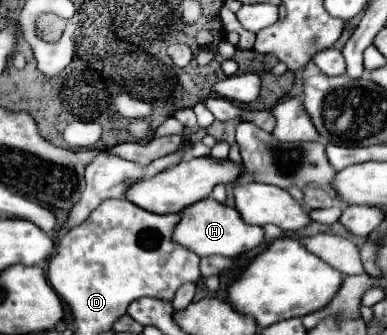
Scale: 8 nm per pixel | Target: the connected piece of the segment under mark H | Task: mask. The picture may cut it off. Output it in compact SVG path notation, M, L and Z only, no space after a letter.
M212 198L200 200L198 204L186 208L184 218L180 220L180 224L174 230L174 242L186 246L188 250L192 250L194 254L202 256L226 256L226 258L238 258L240 254L246 254L254 248L258 248L262 244L262 236L264 236L264 228L260 226L252 226L246 224L242 220L242 216L238 216L236 208L228 208L218 204Z

